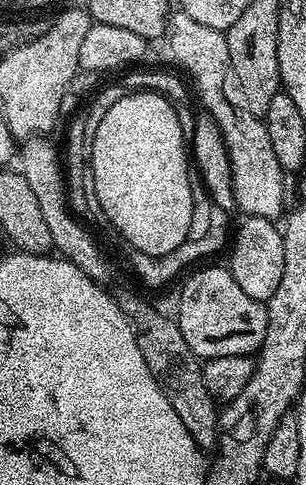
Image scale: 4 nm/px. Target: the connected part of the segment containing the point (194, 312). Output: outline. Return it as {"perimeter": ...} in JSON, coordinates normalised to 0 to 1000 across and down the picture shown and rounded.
{"perimeter":[[[739,546],[673,548],[627,555],[614,563],[627,565],[595,575],[598,600],[585,606],[578,662],[592,693],[605,693],[605,709],[618,709],[618,718],[631,718],[657,742],[709,734],[830,732],[866,701],[869,629],[804,606],[775,577],[761,577]]]}

